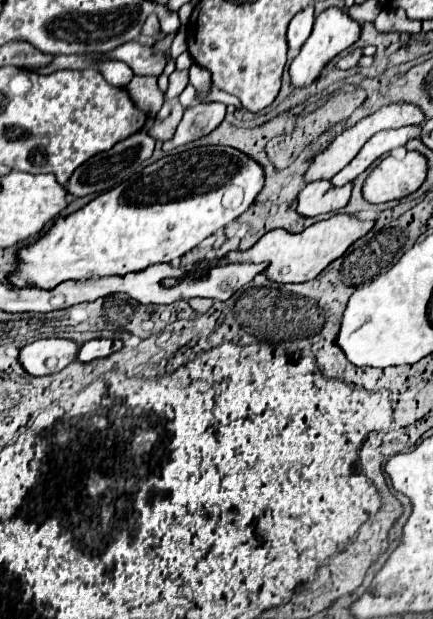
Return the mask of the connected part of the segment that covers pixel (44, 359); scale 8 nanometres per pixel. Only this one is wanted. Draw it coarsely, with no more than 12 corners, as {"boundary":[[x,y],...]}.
{"boundary":[[39,339],[19,351],[21,367],[43,377],[77,359],[69,339]]}

